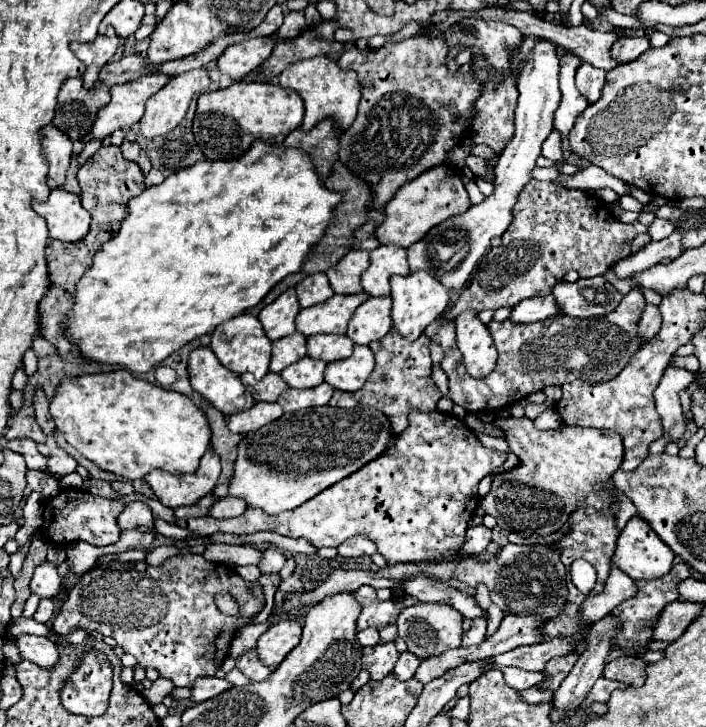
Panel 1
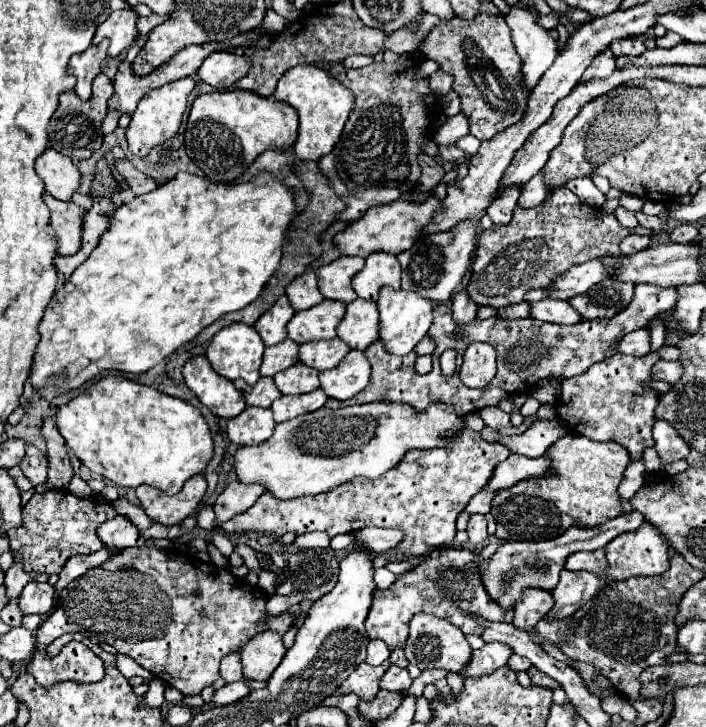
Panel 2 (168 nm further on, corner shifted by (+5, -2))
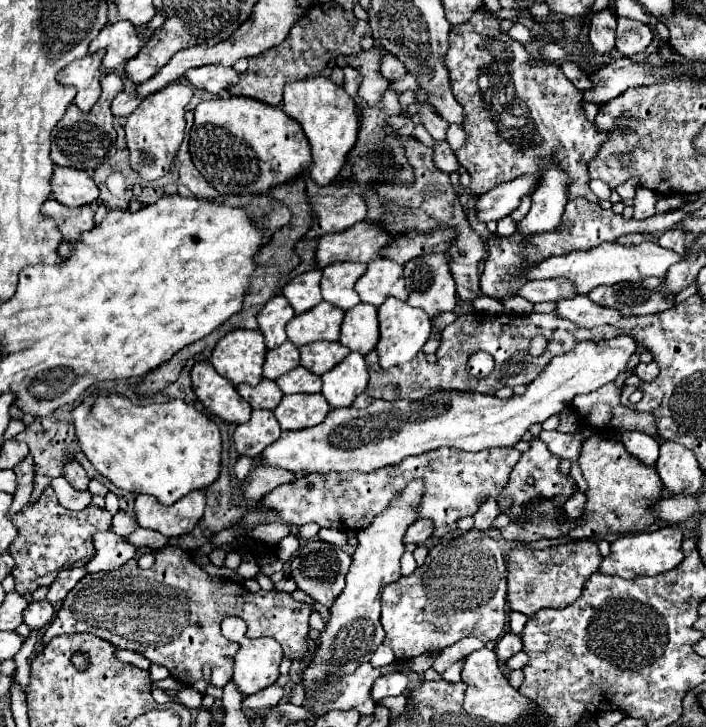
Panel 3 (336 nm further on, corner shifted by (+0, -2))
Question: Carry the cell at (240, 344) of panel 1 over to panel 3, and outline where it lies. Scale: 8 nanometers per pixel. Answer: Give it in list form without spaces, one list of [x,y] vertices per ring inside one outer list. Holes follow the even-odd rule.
[[[235,329],[219,339],[211,355],[211,365],[219,375],[227,377],[235,385],[257,385],[263,379],[261,371],[265,363],[265,353],[267,345],[263,333]]]

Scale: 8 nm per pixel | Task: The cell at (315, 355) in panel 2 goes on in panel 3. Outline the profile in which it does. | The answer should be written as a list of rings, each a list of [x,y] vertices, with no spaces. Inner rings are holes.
[[[315,341],[315,343],[299,347],[299,351],[301,351],[301,365],[315,375],[327,373],[329,369],[333,369],[337,363],[341,363],[351,353],[339,341],[335,341],[335,343]]]

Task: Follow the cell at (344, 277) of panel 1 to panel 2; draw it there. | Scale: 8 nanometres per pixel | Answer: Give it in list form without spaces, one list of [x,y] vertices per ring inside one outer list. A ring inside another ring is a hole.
[[[338,257],[336,261],[316,269],[318,277],[318,289],[324,295],[324,299],[334,299],[342,303],[350,303],[356,299],[356,293],[350,285],[352,277],[364,267],[362,257]]]

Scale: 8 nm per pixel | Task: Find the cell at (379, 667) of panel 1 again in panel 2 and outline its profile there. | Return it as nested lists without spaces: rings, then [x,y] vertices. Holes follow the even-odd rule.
[[[384,661],[378,667],[372,667],[368,663],[360,663],[354,669],[354,673],[346,681],[342,681],[342,685],[336,693],[338,695],[354,693],[364,701],[372,701],[376,697],[376,693],[380,691],[380,679],[388,667],[390,667],[390,661]]]

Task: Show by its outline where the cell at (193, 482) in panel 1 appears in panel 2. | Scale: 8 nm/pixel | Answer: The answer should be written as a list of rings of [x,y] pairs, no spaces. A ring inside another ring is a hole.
[[[194,475],[190,481],[186,481],[182,491],[172,497],[148,485],[136,487],[136,497],[140,499],[140,505],[144,513],[150,517],[150,521],[162,523],[166,527],[178,525],[186,517],[194,515],[204,493],[206,493],[204,475]]]

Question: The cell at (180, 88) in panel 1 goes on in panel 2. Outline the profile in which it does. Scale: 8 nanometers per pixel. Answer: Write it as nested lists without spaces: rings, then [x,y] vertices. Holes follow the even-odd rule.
[[[184,77],[178,81],[172,81],[164,87],[158,87],[156,91],[150,91],[146,97],[142,97],[138,101],[138,107],[130,119],[130,125],[126,129],[126,141],[128,141],[128,149],[138,155],[138,157],[146,157],[150,153],[152,147],[162,145],[164,141],[168,141],[170,137],[174,137],[178,133],[182,115],[186,111],[186,99],[190,95],[190,91],[194,89],[194,79],[192,77]]]

